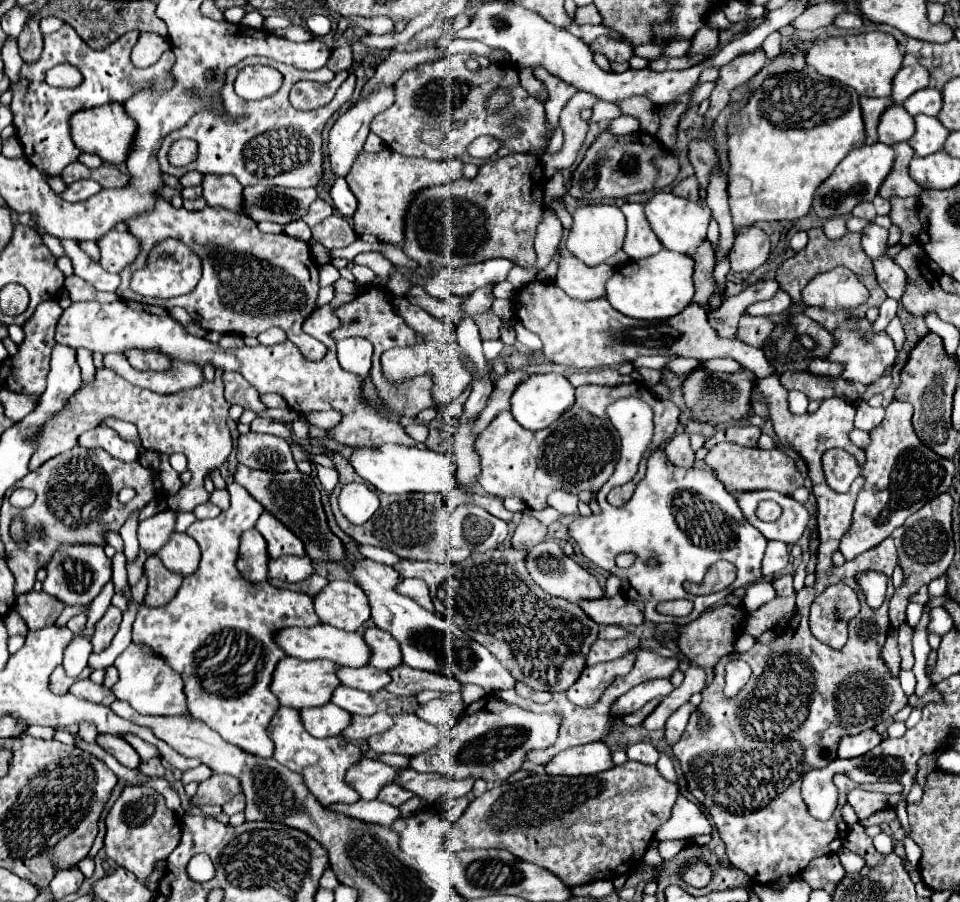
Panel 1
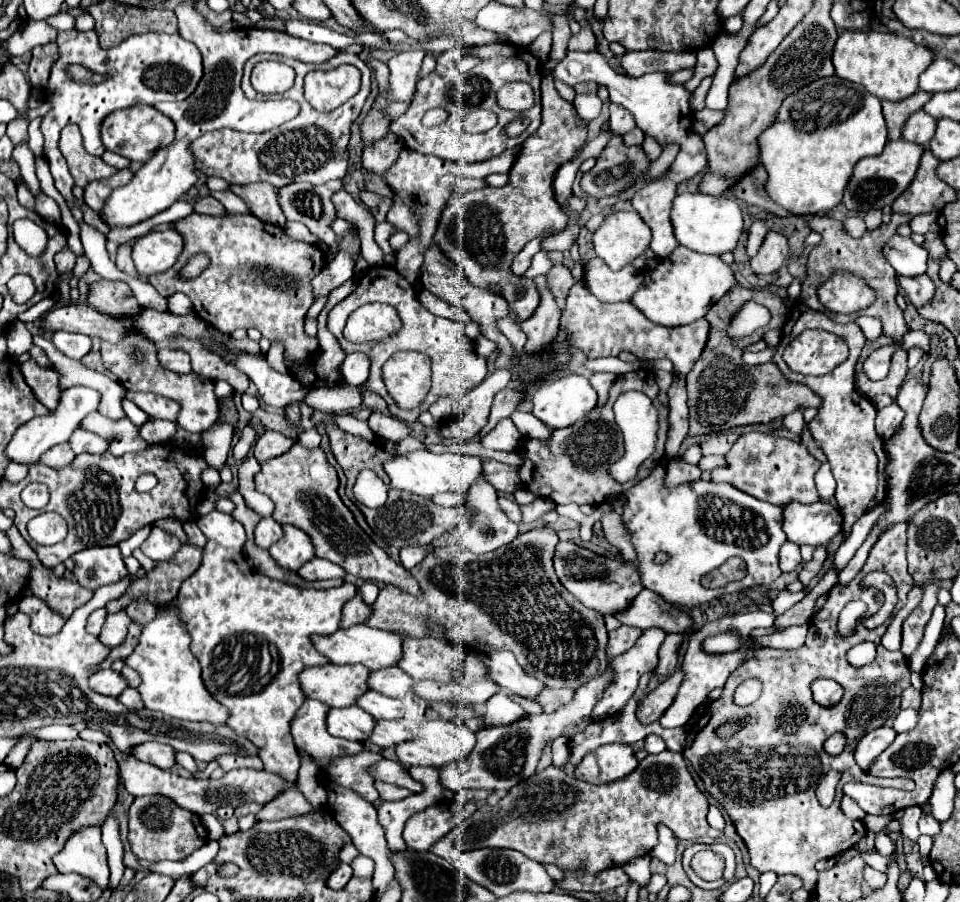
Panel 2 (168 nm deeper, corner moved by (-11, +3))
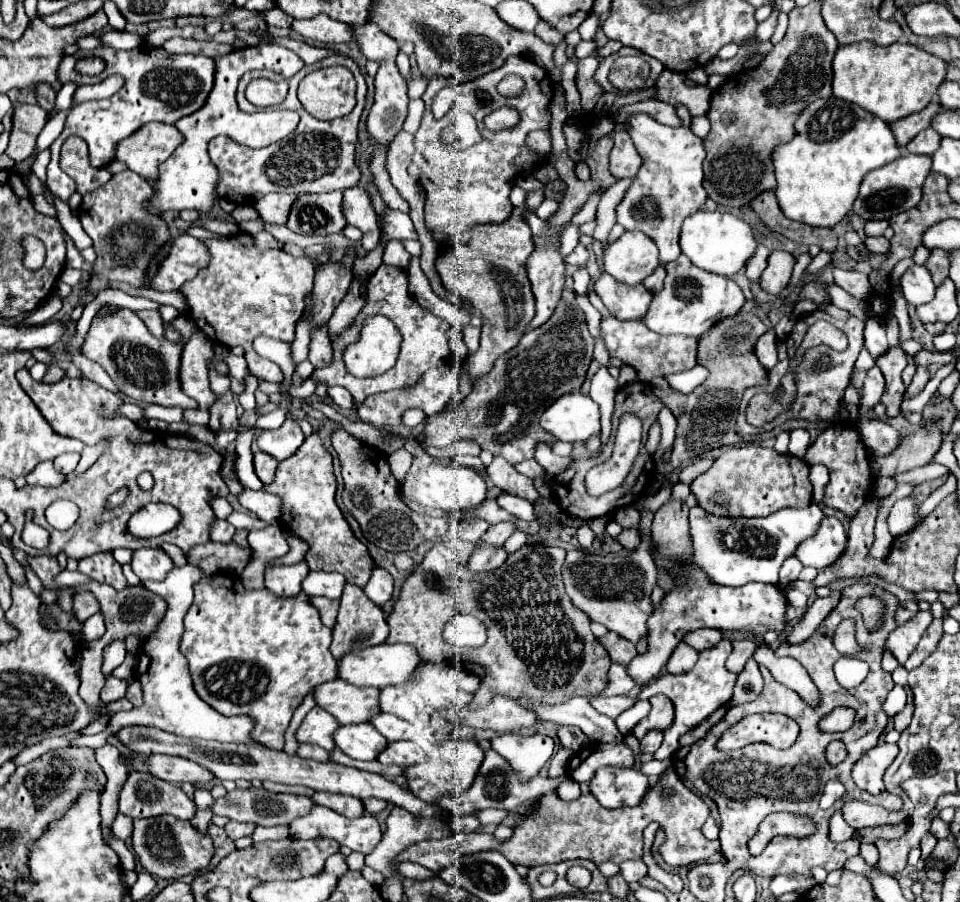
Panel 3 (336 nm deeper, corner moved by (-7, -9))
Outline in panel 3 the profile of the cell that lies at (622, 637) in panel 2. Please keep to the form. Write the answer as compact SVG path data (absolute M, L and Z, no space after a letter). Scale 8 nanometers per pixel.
M607 632L607 634L603 634L603 636L599 638L599 642L607 648L611 660L617 662L617 664L629 664L629 662L633 660L633 656L637 654L635 644L629 642L629 640L625 640L625 638L619 636L617 632Z

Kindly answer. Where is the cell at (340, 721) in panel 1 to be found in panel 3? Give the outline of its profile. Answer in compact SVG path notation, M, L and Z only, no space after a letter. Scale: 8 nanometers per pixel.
M369 722L337 728L335 744L355 760L375 760L377 754L387 748L387 740Z

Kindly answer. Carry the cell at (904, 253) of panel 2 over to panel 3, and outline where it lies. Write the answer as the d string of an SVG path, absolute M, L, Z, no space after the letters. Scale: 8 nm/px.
M913 266L901 276L901 286L903 286L903 296L907 304L911 306L921 306L933 300L935 296L935 284L931 280L931 274L927 272L925 266Z

